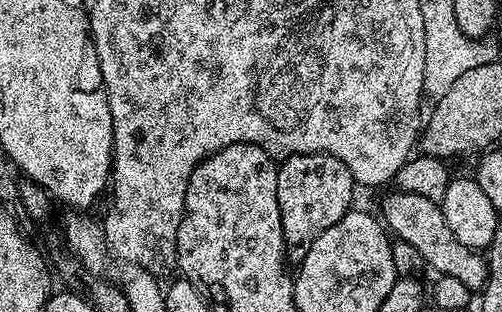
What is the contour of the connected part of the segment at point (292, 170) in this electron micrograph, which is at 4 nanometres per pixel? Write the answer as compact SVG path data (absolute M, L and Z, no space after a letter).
M313 152L303 156L287 156L281 161L276 198L280 202L282 233L286 235L286 250L291 261L302 261L312 242L316 242L328 226L336 226L336 222L351 211L354 191L356 185L352 174L340 158L328 156L325 152Z

